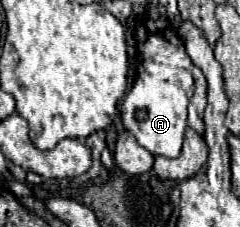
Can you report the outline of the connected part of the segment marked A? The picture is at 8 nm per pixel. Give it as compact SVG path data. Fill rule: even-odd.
M143 20L137 26L141 64L133 88L121 102L123 126L137 138L137 142L153 156L177 158L181 154L183 136L187 130L187 104L193 96L193 62L189 60L175 28L159 20Z

